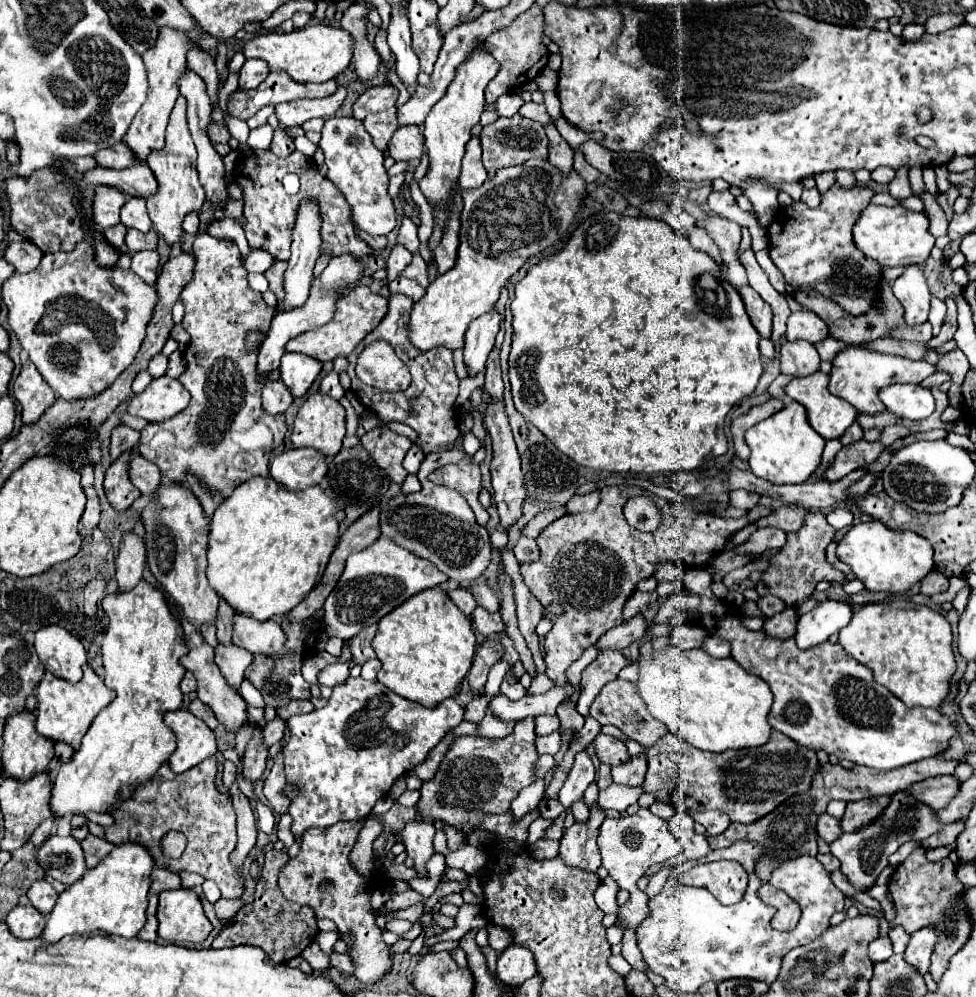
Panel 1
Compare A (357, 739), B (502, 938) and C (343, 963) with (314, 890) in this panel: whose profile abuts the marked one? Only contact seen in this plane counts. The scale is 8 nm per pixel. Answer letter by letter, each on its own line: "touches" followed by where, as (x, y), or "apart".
A: touches (329, 826)
B: apart
C: touches (353, 963)

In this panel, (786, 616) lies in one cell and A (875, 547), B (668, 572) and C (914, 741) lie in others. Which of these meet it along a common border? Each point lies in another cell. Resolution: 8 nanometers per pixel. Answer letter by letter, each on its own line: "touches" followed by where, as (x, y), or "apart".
A: apart
B: apart
C: touches (775, 637)

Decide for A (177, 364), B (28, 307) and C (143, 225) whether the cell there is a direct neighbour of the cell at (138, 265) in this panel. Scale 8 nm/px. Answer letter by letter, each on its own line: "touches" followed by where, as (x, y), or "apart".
A: apart
B: touches (141, 278)
C: apart

